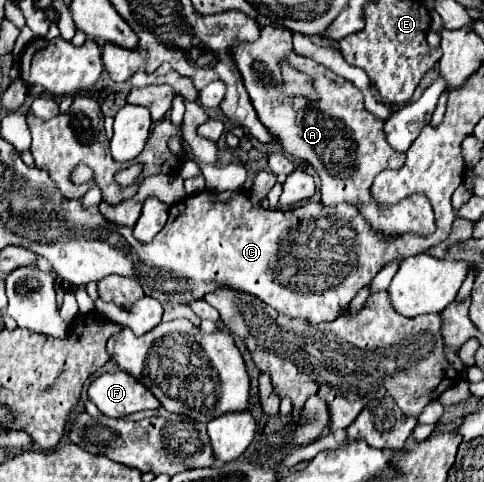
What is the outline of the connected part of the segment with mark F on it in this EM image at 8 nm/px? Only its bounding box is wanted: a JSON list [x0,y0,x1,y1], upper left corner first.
[89,370,161,418]

